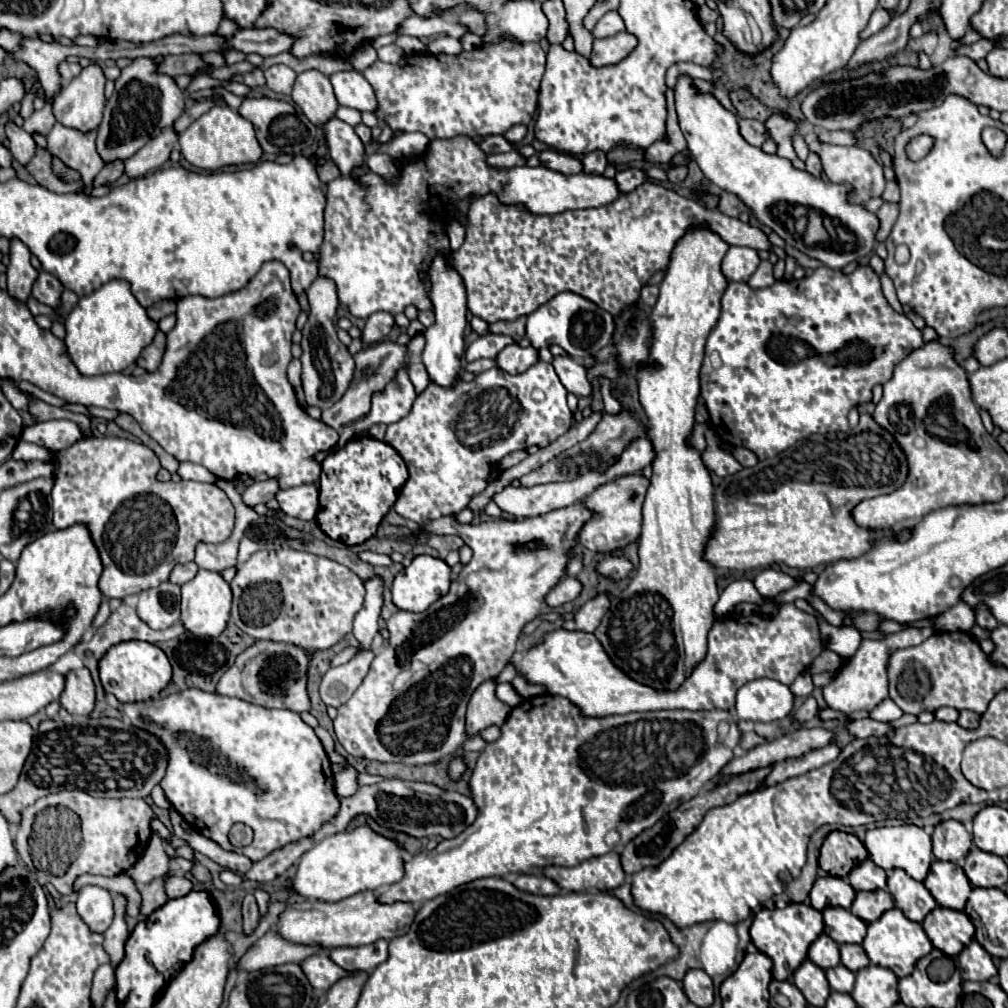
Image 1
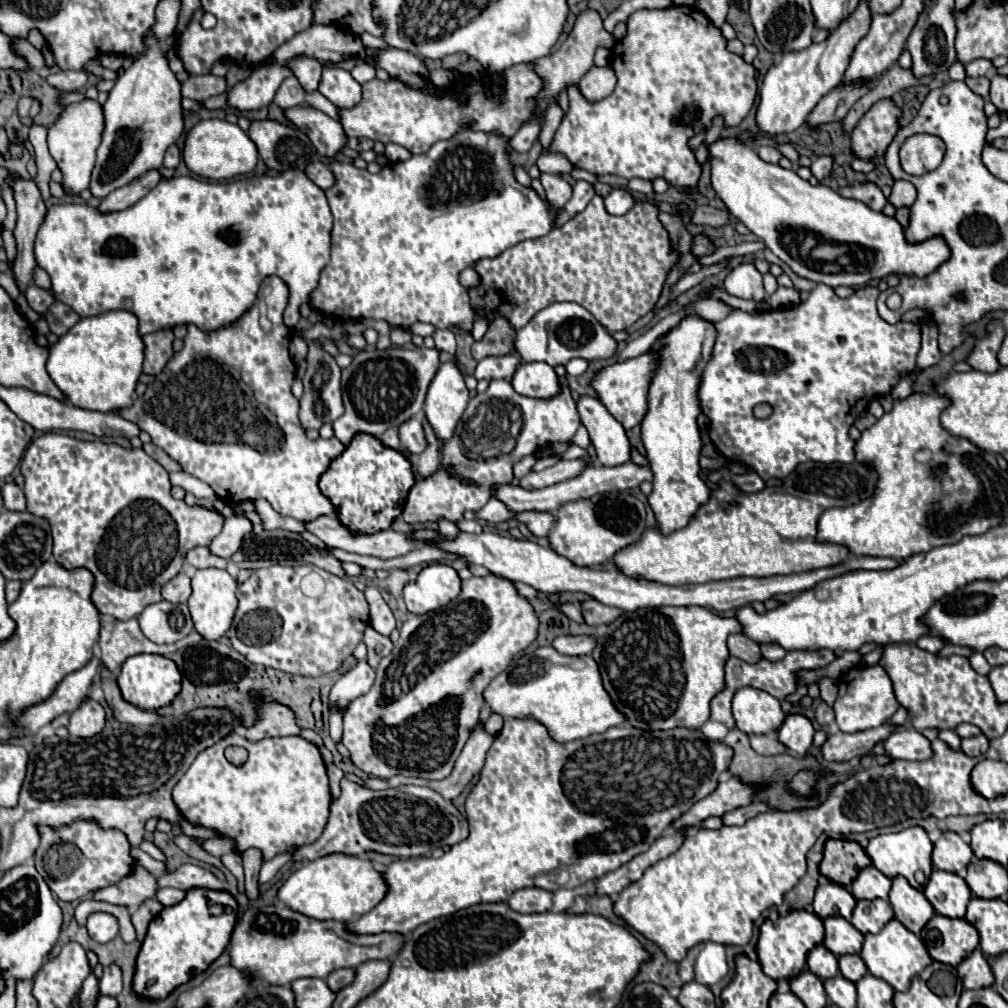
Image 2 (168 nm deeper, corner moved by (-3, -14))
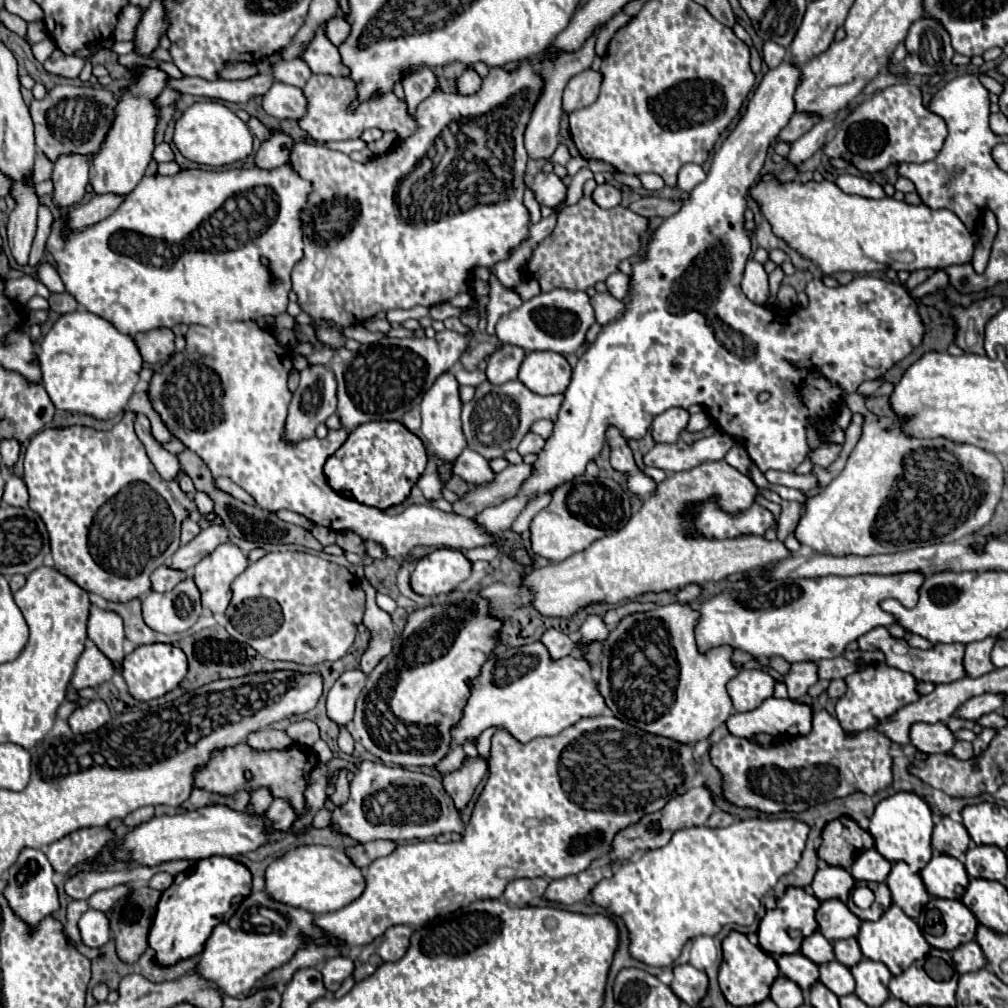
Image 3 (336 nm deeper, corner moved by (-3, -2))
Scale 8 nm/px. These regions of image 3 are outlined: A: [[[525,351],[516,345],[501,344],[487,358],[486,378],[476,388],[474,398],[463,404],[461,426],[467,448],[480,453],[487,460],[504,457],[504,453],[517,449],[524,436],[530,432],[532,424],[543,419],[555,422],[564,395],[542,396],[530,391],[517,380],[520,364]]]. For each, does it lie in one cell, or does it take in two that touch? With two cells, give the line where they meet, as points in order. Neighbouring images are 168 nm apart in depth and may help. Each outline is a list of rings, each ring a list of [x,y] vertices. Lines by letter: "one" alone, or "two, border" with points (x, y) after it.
A: two, border (487, 377), (494, 383), (501, 383), (510, 379), (516, 380)

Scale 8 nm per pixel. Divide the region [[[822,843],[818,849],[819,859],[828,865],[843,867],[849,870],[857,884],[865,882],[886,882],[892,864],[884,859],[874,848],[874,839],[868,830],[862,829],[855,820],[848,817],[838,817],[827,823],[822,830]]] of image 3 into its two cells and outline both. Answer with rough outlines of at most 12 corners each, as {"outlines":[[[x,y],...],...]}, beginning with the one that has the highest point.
{"outlines":[[[845,816],[827,823],[819,859],[846,870],[874,848],[870,832]],[[875,848],[849,869],[857,884],[886,882],[892,864]]]}

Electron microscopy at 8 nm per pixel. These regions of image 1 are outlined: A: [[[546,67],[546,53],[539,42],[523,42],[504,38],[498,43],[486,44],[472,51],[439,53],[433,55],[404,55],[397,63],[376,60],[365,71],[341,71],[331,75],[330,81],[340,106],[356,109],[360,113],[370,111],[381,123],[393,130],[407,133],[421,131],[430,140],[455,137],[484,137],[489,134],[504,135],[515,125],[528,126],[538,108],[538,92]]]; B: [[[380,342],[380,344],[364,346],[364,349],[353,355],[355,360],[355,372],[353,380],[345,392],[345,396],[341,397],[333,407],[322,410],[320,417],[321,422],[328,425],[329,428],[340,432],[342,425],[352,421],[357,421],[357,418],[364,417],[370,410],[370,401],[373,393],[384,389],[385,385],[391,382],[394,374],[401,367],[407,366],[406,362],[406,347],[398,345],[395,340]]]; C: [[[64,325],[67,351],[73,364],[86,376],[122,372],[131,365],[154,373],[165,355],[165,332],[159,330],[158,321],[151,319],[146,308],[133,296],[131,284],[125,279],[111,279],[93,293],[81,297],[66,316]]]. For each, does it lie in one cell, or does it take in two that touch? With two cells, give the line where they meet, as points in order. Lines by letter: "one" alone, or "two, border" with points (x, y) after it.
A: two, border (362, 72), (362, 76), (370, 84), (376, 97), (378, 103), (376, 113)
B: one
C: two, border (160, 330), (138, 354), (135, 364)

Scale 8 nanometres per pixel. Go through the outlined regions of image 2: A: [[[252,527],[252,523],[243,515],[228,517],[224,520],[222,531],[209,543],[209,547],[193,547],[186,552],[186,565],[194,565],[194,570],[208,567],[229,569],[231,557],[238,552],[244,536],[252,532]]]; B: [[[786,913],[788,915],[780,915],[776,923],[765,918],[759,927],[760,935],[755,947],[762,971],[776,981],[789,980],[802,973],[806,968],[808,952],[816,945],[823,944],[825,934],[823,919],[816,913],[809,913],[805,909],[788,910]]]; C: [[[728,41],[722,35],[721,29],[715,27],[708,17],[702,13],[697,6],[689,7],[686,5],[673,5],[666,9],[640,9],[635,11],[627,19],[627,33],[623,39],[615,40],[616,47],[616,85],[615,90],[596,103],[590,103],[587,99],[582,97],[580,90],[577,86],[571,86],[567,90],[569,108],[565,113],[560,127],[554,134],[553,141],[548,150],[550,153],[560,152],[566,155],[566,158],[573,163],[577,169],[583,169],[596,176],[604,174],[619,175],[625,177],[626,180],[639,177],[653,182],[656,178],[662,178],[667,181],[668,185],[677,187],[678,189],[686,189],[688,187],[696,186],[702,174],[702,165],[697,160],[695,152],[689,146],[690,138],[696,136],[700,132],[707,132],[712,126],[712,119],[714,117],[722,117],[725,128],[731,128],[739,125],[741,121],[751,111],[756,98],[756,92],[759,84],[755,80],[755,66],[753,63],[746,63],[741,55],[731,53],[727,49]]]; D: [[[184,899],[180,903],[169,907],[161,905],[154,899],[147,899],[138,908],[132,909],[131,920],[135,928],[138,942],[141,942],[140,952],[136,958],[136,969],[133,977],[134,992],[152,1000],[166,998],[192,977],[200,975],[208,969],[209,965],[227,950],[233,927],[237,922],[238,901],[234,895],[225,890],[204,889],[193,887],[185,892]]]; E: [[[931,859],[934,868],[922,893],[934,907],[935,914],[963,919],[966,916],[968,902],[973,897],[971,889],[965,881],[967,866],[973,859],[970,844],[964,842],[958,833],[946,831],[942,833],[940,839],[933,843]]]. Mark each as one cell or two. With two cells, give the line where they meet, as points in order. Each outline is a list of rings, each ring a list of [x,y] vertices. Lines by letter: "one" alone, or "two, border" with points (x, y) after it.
A: two, border (208, 547), (210, 553), (229, 561)
B: one
C: one
D: two, border (163, 906), (148, 923), (142, 942)
E: two, border (934, 867), (949, 870), (964, 878)

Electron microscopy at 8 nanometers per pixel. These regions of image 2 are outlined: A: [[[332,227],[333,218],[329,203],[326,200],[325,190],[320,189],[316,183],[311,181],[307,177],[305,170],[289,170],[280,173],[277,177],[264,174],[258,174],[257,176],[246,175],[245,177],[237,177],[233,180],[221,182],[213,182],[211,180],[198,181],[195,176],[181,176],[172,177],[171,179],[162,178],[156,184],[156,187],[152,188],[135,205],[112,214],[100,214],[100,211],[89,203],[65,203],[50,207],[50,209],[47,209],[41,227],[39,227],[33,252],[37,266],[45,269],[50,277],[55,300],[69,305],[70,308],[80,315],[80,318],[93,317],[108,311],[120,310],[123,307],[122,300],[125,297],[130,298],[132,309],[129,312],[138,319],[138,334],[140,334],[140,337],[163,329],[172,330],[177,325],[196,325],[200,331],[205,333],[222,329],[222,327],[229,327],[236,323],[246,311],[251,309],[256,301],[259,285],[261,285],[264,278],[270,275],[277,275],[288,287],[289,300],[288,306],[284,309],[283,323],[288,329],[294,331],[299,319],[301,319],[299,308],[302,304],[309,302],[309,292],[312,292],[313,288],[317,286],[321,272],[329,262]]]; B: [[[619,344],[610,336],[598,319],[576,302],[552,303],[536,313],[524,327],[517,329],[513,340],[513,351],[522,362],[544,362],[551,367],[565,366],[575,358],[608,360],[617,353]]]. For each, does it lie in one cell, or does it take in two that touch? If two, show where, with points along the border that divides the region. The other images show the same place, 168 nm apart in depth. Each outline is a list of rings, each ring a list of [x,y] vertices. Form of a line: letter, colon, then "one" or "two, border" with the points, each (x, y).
A: one
B: one

